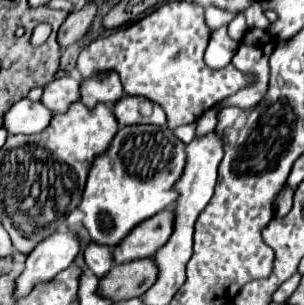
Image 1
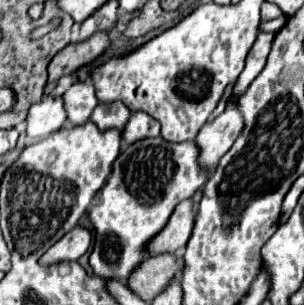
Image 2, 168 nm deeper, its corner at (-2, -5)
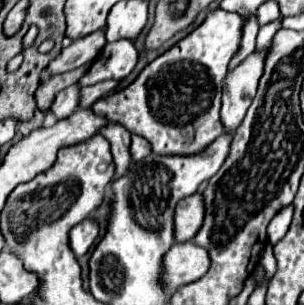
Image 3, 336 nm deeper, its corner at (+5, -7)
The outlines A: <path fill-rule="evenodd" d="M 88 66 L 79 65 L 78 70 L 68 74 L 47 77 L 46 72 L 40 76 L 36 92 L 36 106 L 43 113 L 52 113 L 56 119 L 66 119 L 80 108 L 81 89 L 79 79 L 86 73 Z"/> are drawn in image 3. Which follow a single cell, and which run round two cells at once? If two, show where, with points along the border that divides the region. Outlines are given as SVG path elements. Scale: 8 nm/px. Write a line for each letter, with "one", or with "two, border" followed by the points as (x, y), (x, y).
A: two, border (77, 84), (73, 83), (66, 86), (53, 99), (49, 108), (50, 111)

